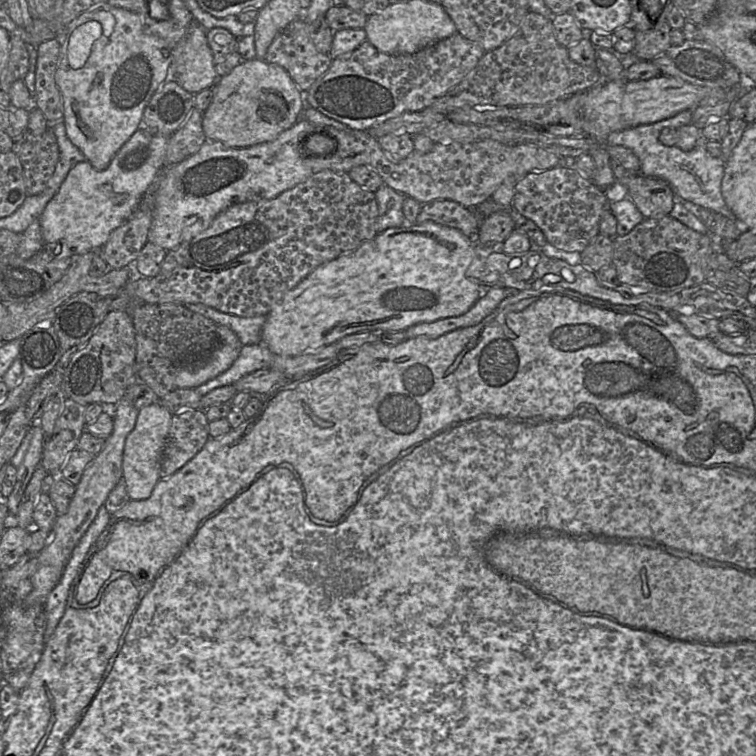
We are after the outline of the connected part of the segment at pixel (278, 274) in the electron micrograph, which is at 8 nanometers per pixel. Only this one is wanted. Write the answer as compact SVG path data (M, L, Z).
M323 170L311 175L307 180L291 189L288 189L273 199L255 200L252 208L239 208L239 205L231 205L219 213L211 222L210 226L203 232L194 236L191 240L182 242L177 248L167 251L159 273L155 277L147 278L137 276L134 270L131 271L131 279L120 288L114 295L110 296L109 311L126 311L132 297L138 297L150 304L204 304L215 308L223 313L229 313L240 317L254 317L267 315L273 305L287 291L294 288L299 282L306 278L313 270L320 265L327 263L341 255L350 253L362 243L373 239L377 235L376 220L378 217L378 204L373 192L368 191L356 184L345 172L334 172Z

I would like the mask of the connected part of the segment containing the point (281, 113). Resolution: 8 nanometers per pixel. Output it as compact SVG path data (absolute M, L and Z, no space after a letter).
M259 58L243 60L212 87L212 101L203 113L202 128L207 140L245 148L275 140L300 120L305 106L304 93L284 68Z

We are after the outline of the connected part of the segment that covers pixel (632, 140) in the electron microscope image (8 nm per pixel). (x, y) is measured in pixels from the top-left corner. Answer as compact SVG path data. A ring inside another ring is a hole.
M663 120L651 124L638 125L623 131L612 132L607 137L608 145L624 146L631 149L640 162L639 172L650 178L664 180L679 197L697 204L705 209L719 213L730 220L736 220L735 215L726 205L721 184L724 176L725 163L719 157L713 157L706 149L703 136L697 139L695 147L683 151L676 145L665 146L659 141L662 129L669 128Z

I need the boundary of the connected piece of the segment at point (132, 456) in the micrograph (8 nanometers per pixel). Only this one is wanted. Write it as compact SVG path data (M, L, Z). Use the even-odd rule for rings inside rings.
M159 402L138 411L134 429L127 436L123 453L123 481L132 501L148 499L160 480L160 467L164 442L169 432L173 413Z

